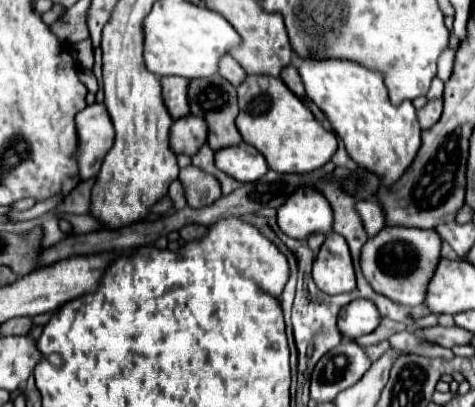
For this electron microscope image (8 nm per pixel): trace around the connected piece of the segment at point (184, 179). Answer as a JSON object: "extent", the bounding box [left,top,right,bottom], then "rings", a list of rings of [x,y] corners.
{"extent":[179,164,221,208],"rings":[[[189,164],[181,168],[179,180],[185,188],[185,198],[191,208],[203,208],[213,204],[221,196],[221,186],[215,176],[203,172],[201,168]]]}

